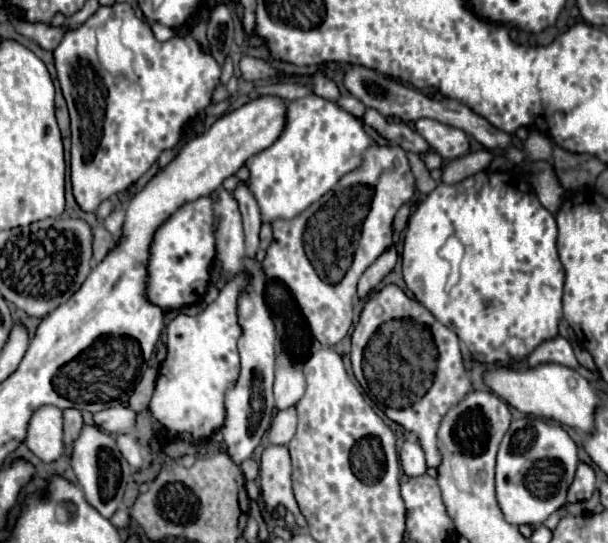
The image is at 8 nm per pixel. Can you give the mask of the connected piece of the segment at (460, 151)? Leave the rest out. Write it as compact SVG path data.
M419 119L415 129L443 159L451 161L469 153L469 137L461 129L453 129L435 119Z

